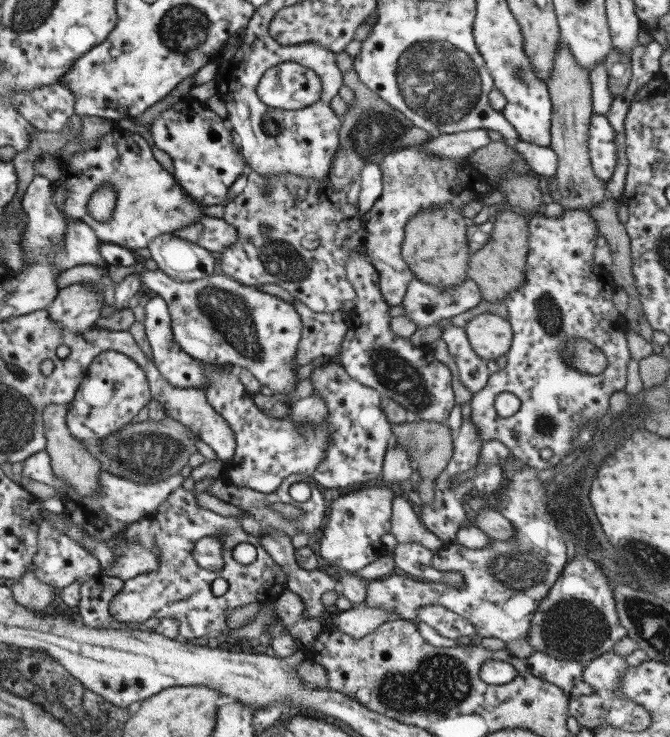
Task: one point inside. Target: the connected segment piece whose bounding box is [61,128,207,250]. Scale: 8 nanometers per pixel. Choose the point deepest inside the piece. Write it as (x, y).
(149, 203)

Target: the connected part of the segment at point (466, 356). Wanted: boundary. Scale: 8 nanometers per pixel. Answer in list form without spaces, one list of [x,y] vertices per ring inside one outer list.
[[[441,320],[439,326],[443,326],[441,338],[447,346],[447,354],[451,356],[451,360],[457,368],[459,382],[475,396],[477,392],[481,392],[485,388],[485,384],[491,376],[491,372],[487,370],[487,362],[481,360],[469,346],[465,328],[453,328],[453,326],[449,326],[447,320]]]

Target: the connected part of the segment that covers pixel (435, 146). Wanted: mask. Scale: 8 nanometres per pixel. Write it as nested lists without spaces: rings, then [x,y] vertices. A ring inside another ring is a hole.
[[[467,130],[467,132],[453,132],[453,134],[437,134],[433,136],[433,140],[421,144],[421,148],[425,152],[437,154],[437,156],[445,156],[451,160],[465,160],[467,156],[471,156],[473,150],[487,146],[491,140],[487,136],[487,130]]]

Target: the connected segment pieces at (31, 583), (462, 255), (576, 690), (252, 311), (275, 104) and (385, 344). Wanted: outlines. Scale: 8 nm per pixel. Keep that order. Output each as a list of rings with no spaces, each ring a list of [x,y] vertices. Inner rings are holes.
[[[33,572],[23,574],[19,578],[19,582],[9,588],[9,592],[13,594],[13,600],[21,608],[25,608],[25,610],[29,610],[29,612],[33,612],[37,616],[43,614],[43,612],[49,612],[49,604],[57,596],[57,590],[43,584],[41,580],[37,580]]]
[[[455,208],[443,210],[427,210],[413,216],[405,230],[405,240],[401,244],[401,258],[413,272],[415,280],[437,288],[441,294],[447,294],[459,288],[465,280],[469,280],[469,244],[467,244],[467,220]]]
[[[533,652],[531,656],[527,656],[527,668],[531,670],[533,676],[561,688],[571,702],[577,700],[579,696],[593,694],[593,688],[583,680],[585,664],[553,660],[543,652]]]
[[[143,270],[143,272],[133,272],[129,276],[139,276],[141,284],[153,290],[157,296],[161,296],[167,304],[169,316],[171,316],[171,332],[173,332],[173,342],[187,352],[189,356],[205,362],[205,364],[231,364],[235,370],[245,368],[253,374],[253,378],[259,380],[261,388],[265,390],[265,396],[283,402],[287,408],[293,408],[295,402],[301,398],[295,394],[295,386],[299,384],[297,372],[301,364],[295,360],[297,346],[301,340],[301,316],[293,308],[293,304],[287,304],[271,294],[259,292],[257,288],[249,288],[245,284],[239,284],[237,280],[225,276],[225,274],[211,274],[201,280],[173,280],[161,270]]]
[[[285,62],[269,68],[261,76],[257,98],[269,108],[289,112],[315,104],[321,98],[321,90],[321,82],[313,70]]]
[[[363,246],[351,250],[345,260],[345,274],[349,284],[355,288],[355,308],[345,316],[347,332],[341,340],[341,362],[343,370],[359,384],[373,388],[381,398],[391,398],[401,404],[405,410],[413,412],[419,422],[445,424],[451,410],[455,408],[451,392],[451,372],[445,364],[433,358],[429,348],[413,348],[409,340],[391,334],[387,308],[379,292],[379,274],[375,266],[367,260]]]

